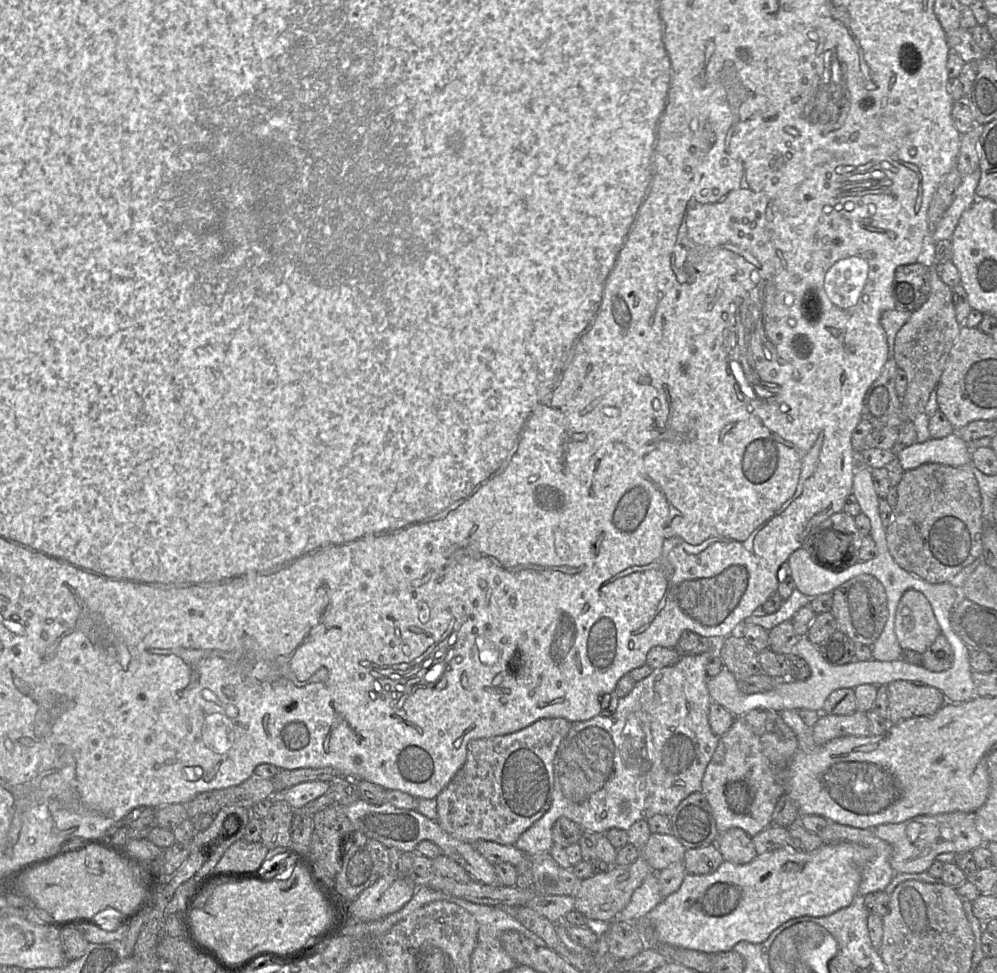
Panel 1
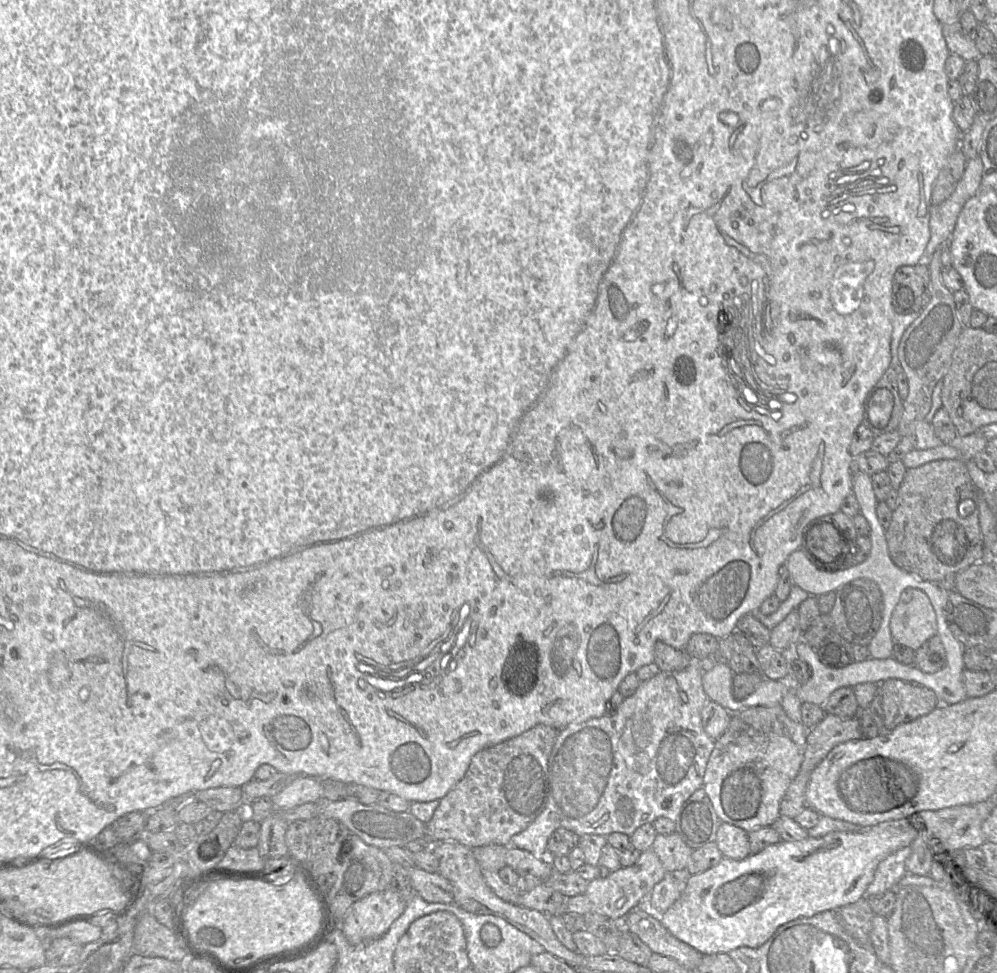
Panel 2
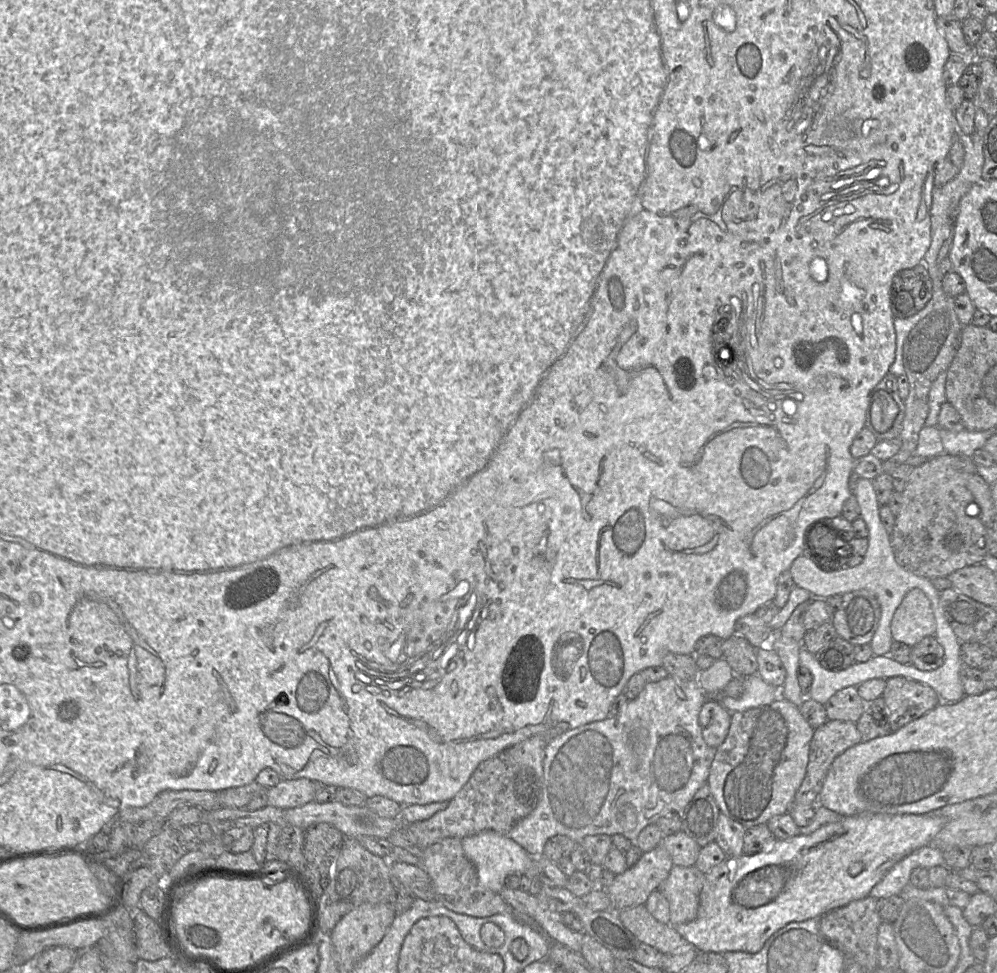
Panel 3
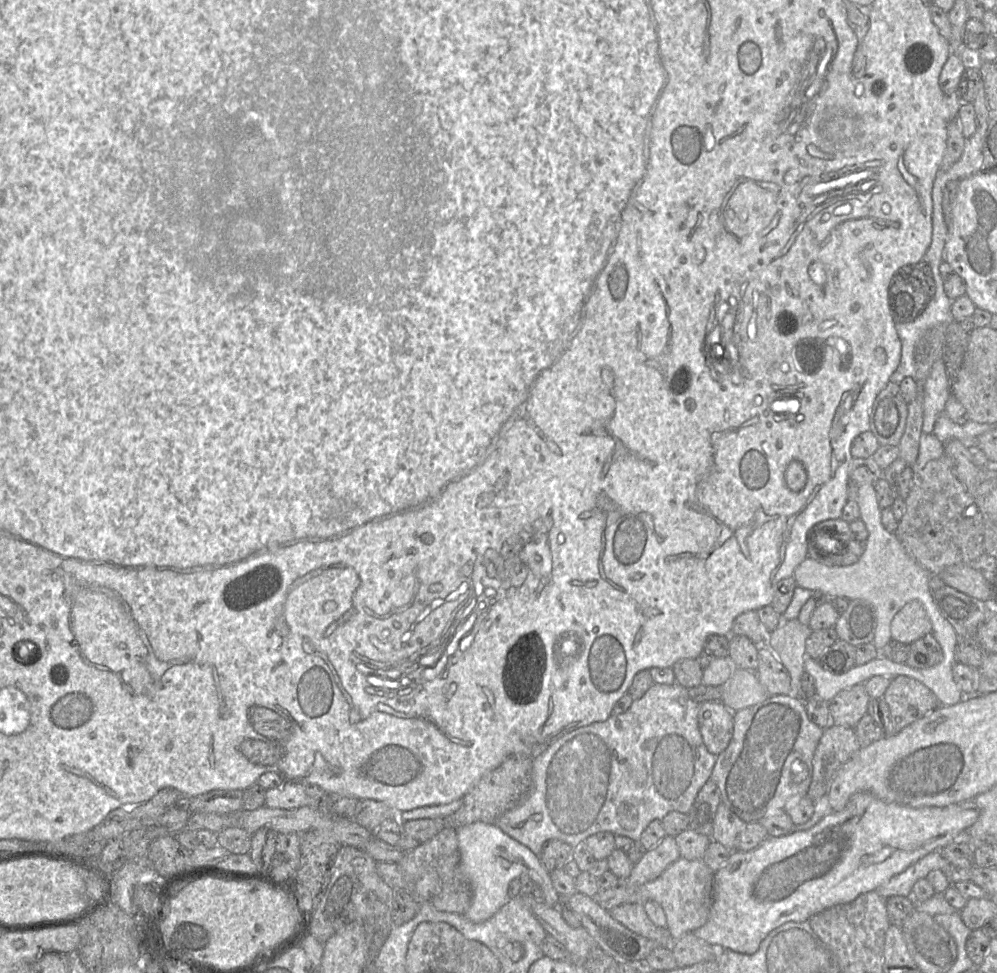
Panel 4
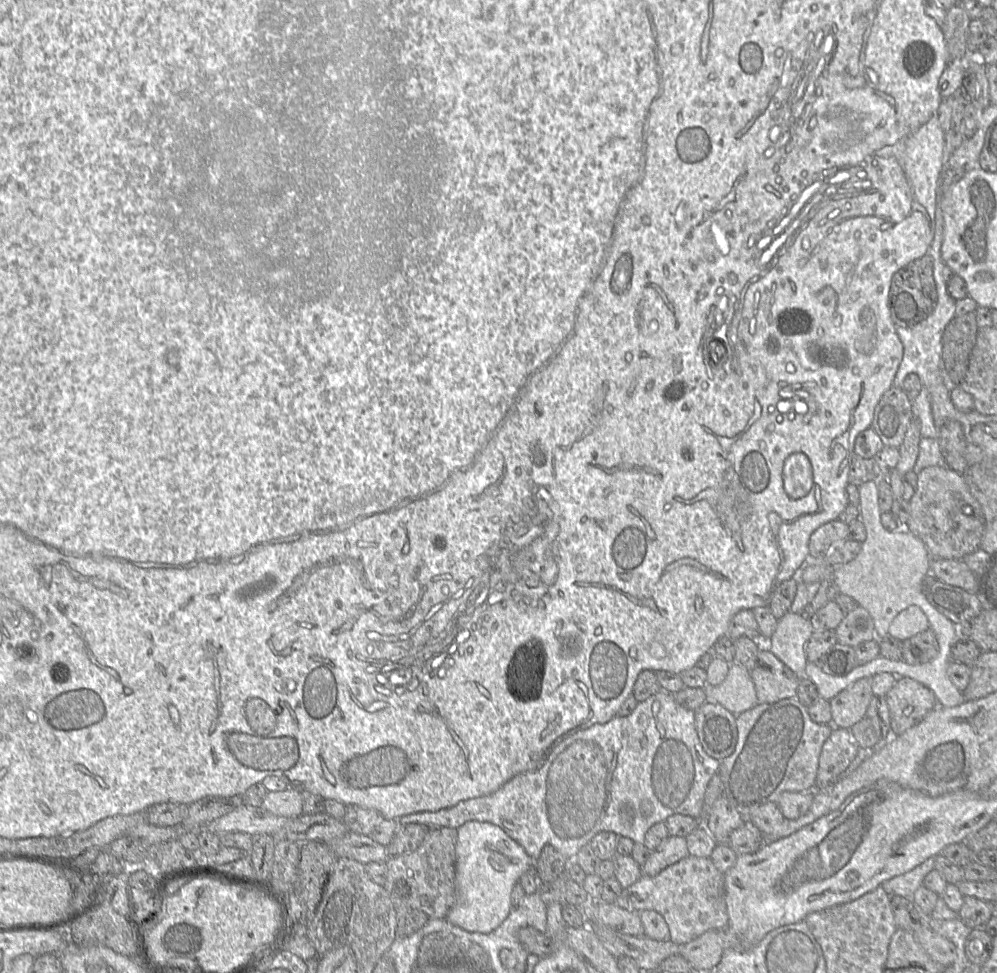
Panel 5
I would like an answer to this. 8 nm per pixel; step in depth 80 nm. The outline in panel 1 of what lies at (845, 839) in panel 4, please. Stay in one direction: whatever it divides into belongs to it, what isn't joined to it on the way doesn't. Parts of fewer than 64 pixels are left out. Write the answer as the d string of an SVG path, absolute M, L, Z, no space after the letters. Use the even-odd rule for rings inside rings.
M835 842L823 844L811 852L802 852L797 849L779 848L762 855L757 855L754 860L743 865L734 864L724 860L718 869L713 873L704 875L687 874L680 888L676 892L664 898L648 913L647 916L655 927L660 941L671 946L691 949L708 954L717 954L731 951L733 947L741 941L759 944L767 940L774 930L791 919L803 916L823 917L851 905L859 895L858 890L861 882L862 870L874 856L875 850L872 848L861 846L852 842Z

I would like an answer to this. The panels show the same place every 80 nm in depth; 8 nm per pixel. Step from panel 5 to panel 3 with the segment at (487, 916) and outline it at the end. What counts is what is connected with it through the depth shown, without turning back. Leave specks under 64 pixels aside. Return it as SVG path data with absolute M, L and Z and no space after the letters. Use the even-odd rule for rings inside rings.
M485 830L462 838L461 843L466 857L476 868L480 884L495 893L499 893L505 886L506 876L509 874L524 875L533 867L533 856L505 834Z

